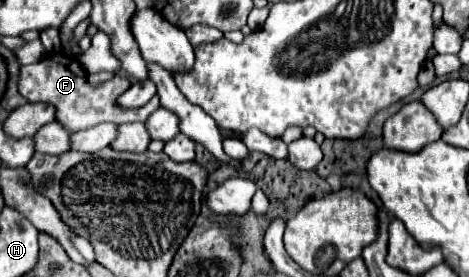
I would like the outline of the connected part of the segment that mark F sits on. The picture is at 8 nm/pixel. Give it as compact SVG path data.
M63 51L49 53L49 57L43 57L39 63L21 67L21 79L19 79L19 93L31 101L31 103L49 103L55 107L55 121L69 129L69 133L87 129L91 125L97 125L101 121L113 121L113 123L131 123L131 121L145 121L155 109L159 109L159 95L155 95L147 105L133 109L133 111L121 111L115 105L115 97L123 93L129 85L125 77L115 75L111 81L103 85L89 85L85 71L79 67L79 61L75 57L67 57Z

